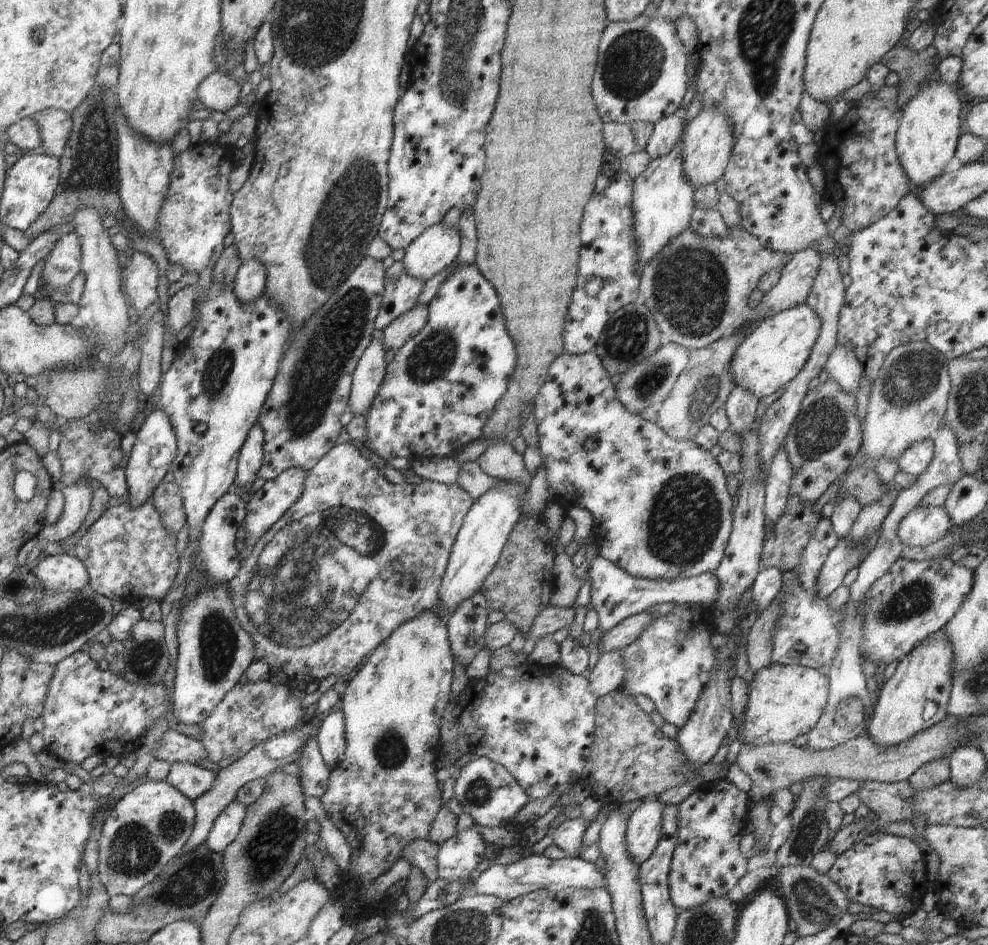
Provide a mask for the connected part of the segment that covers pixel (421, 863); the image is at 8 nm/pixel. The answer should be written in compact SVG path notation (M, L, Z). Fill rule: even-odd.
M410 840L402 854L402 859L409 861L411 866L418 867L429 883L438 879L438 868L436 868L436 854L438 854L439 844L430 840Z

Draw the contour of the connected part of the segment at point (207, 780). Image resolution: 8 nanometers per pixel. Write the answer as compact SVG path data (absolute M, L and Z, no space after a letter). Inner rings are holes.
M172 763L166 780L190 798L196 800L216 782L216 773L190 763Z

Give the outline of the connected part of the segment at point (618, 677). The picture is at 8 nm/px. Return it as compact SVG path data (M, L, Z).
M622 650L606 652L600 655L589 678L588 686L596 698L602 698L610 692L622 688L624 680L624 664L622 664Z

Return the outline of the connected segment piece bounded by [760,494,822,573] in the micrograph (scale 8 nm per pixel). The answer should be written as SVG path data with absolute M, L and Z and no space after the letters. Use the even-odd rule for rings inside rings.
M794 494L789 495L786 506L784 506L784 514L778 518L774 531L771 534L766 530L764 534L764 544L762 544L762 553L760 558L760 568L762 567L775 567L782 573L792 571L792 568L800 562L800 556L802 556L802 550L806 548L814 530L816 530L818 522L822 516L815 512L814 504L804 504L800 502L800 498Z

